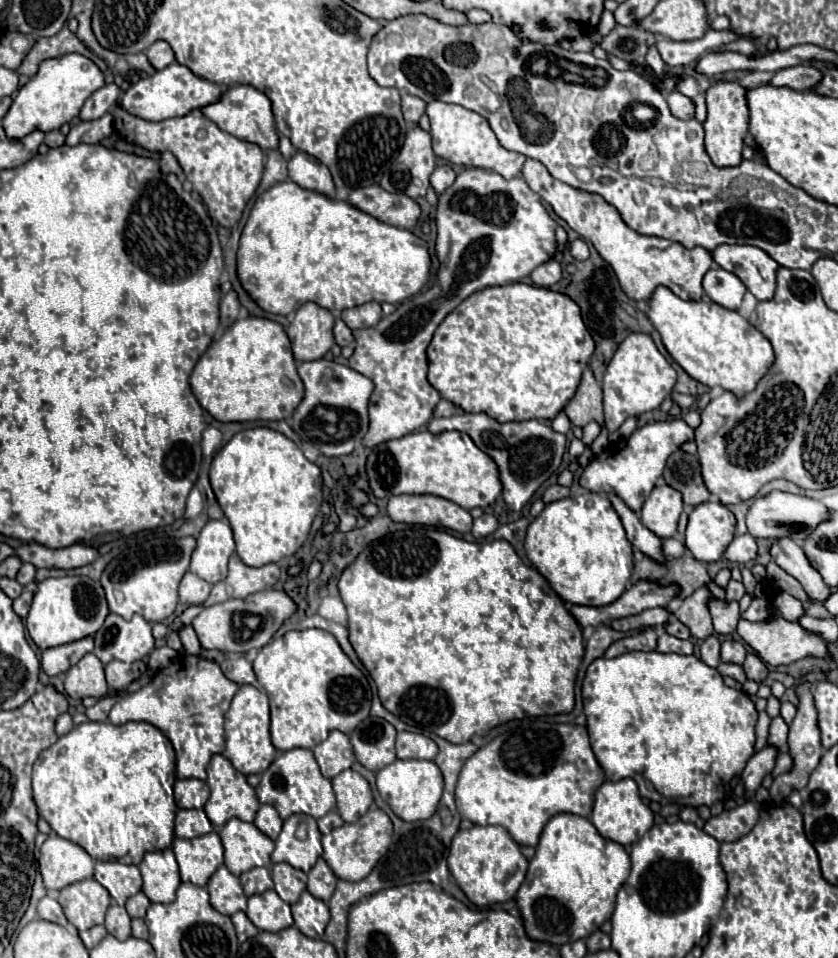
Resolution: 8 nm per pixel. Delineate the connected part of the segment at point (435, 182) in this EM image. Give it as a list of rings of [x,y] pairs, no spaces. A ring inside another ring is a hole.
[[[438,165],[434,169],[434,173],[430,175],[430,185],[436,189],[436,193],[444,193],[456,179],[456,173],[452,171],[450,165]]]

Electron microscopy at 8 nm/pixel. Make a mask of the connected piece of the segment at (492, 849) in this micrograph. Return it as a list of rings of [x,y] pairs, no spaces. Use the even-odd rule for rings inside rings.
[[[474,825],[472,829],[458,831],[452,839],[448,869],[456,879],[458,887],[476,907],[488,907],[492,903],[508,901],[516,895],[518,885],[522,885],[528,859],[522,855],[520,845],[510,837],[510,833],[496,825]]]

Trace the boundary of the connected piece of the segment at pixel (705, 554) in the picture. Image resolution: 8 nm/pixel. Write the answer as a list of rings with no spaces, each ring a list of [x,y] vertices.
[[[702,503],[690,513],[684,545],[698,561],[718,561],[734,537],[734,525],[734,515],[722,503]]]

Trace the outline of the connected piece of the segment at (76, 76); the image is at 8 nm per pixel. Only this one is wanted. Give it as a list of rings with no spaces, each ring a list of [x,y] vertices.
[[[68,53],[62,57],[46,59],[38,65],[38,73],[22,85],[12,101],[10,111],[2,119],[6,135],[10,139],[20,139],[34,129],[44,133],[60,129],[64,123],[70,123],[82,109],[84,101],[104,85],[104,75],[94,61],[80,53]]]

